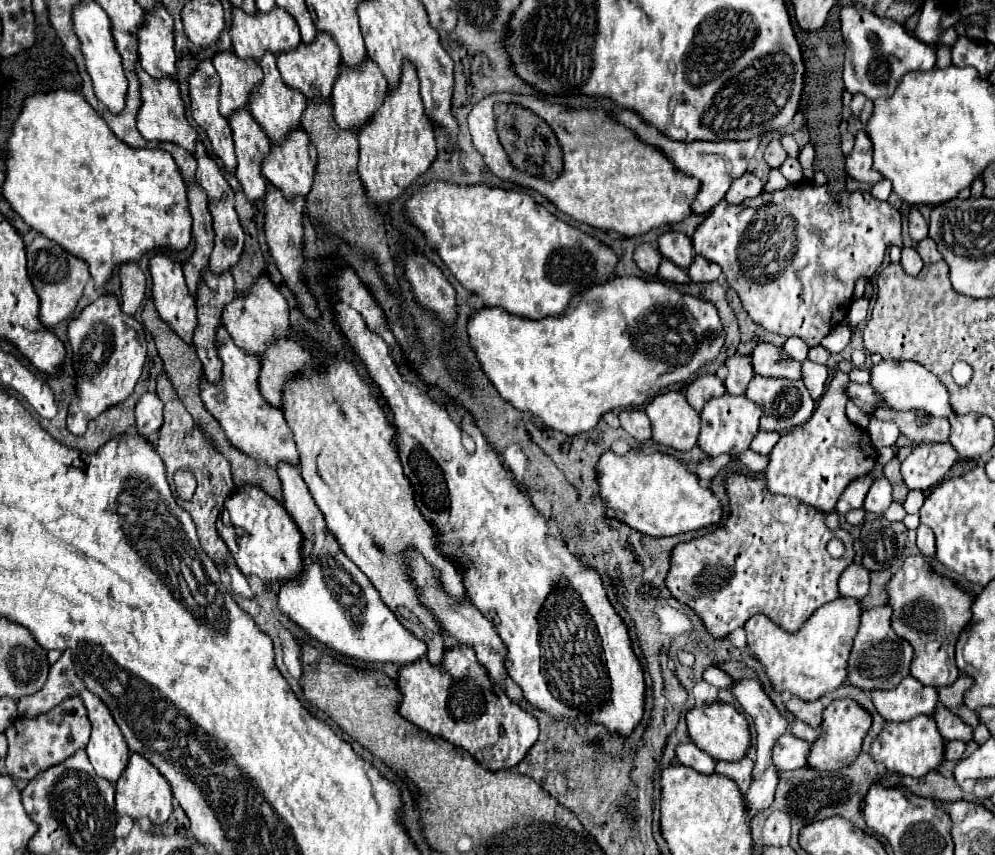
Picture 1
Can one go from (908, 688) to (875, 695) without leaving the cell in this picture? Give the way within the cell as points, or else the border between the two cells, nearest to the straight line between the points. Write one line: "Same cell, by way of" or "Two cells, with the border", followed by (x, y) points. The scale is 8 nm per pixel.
Same cell, by way of (906, 699)

